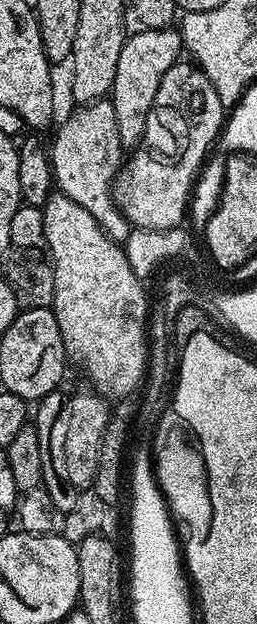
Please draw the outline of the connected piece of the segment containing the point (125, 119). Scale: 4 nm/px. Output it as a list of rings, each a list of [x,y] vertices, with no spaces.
[[[175,28],[164,30],[140,29],[136,34],[129,34],[125,45],[121,47],[120,59],[117,62],[116,78],[110,100],[114,107],[118,127],[119,141],[123,148],[137,147],[143,137],[144,127],[147,125],[148,113],[154,104],[156,92],[164,74],[174,63],[179,62],[184,44],[181,32]]]

